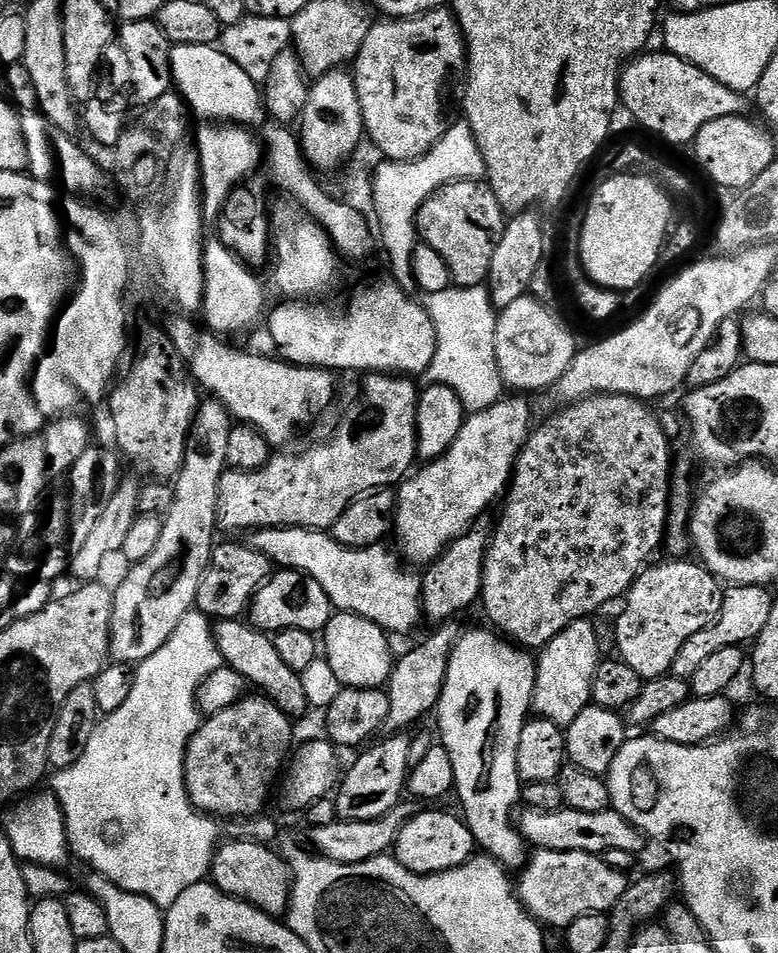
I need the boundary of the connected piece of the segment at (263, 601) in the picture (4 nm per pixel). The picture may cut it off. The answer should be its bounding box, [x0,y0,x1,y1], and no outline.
[250,570,334,634]

